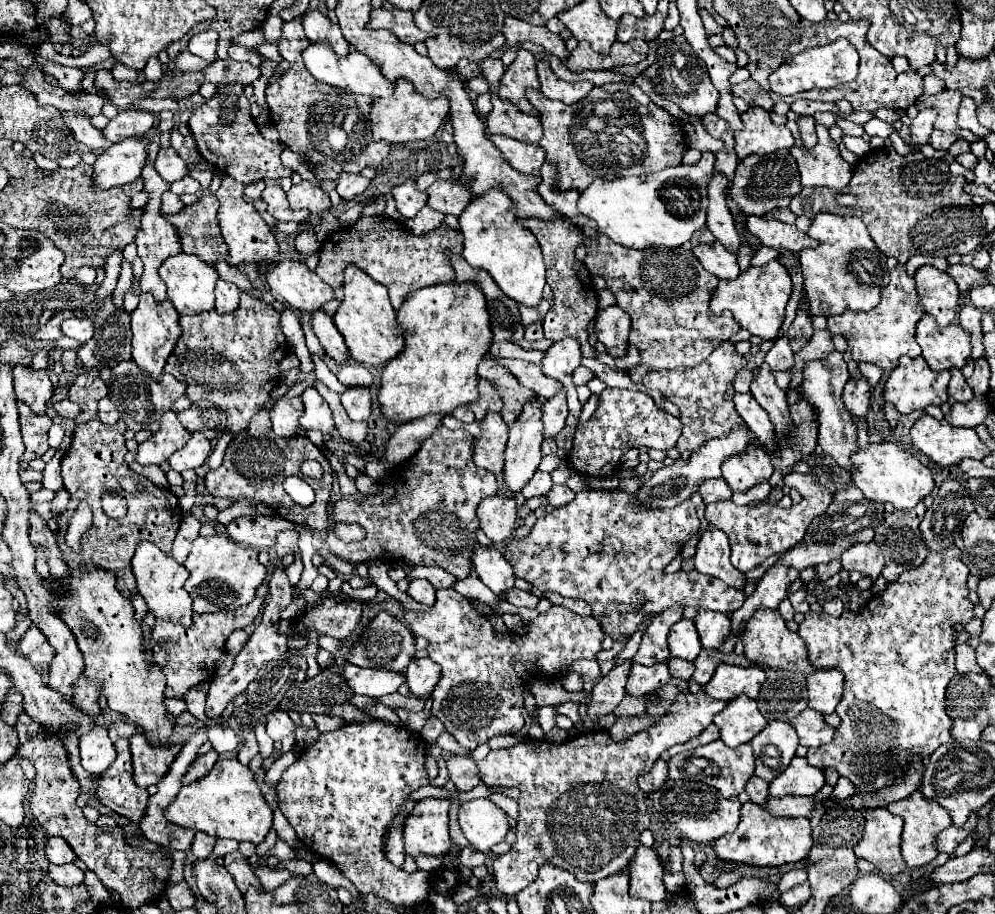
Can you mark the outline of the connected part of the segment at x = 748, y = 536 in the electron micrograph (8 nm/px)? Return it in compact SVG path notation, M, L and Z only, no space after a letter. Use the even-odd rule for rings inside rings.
M791 473L784 477L783 481L784 485L796 489L803 495L803 501L789 509L783 509L783 507L777 507L771 503L759 505L759 507L749 507L749 505L739 507L733 501L719 501L719 503L707 505L705 517L707 517L709 525L721 529L729 537L731 565L743 573L755 569L767 557L779 555L779 553L791 549L793 545L797 545L803 539L807 525L824 513L833 501L833 493L823 489L819 485L819 479L813 473Z

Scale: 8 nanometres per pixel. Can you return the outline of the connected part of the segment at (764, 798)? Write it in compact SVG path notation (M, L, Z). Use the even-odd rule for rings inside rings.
M755 775L749 779L745 791L747 791L749 799L757 805L765 805L769 801L769 783L765 783L763 779L759 779Z

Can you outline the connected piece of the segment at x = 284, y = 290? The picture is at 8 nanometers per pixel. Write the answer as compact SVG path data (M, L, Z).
M281 261L263 269L273 295L283 297L293 309L317 311L333 299L333 289L301 261Z

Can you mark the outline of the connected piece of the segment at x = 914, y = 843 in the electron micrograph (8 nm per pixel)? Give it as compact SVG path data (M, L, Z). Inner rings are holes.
M913 791L909 797L889 803L887 811L893 813L893 815L903 817L903 821L905 821L901 853L903 853L903 859L905 859L907 867L923 867L923 865L927 865L929 861L933 861L939 855L935 839L943 829L947 829L951 825L949 813L939 803L933 803L931 799L925 799L921 791Z

